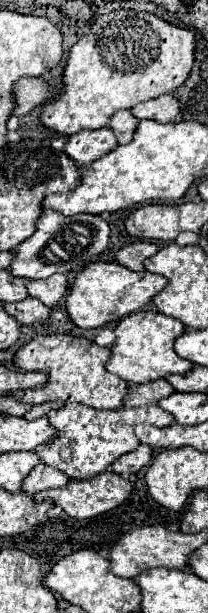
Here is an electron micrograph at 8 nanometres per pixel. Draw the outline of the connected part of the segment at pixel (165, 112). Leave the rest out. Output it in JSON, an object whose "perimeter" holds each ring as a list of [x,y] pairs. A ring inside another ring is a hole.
{"perimeter":[[[164,94],[164,96],[158,96],[154,100],[146,100],[138,106],[134,106],[132,114],[138,120],[150,118],[156,122],[174,122],[178,116],[178,98],[172,94]]]}

